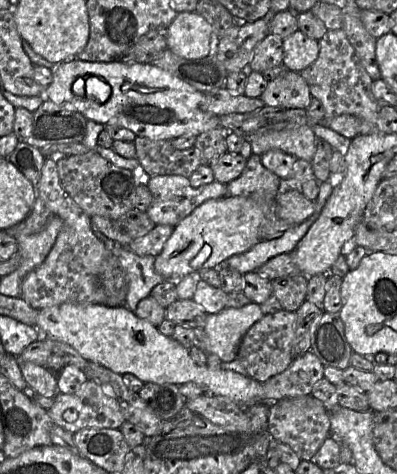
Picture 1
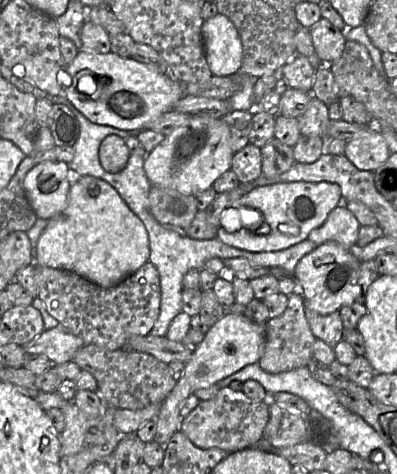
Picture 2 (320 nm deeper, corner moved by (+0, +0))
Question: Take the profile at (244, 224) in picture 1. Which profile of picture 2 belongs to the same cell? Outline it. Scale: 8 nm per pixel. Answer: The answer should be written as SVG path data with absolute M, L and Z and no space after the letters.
M285 182L257 186L243 197L233 202L229 207L229 209L232 210L242 211L246 209L257 211L261 216L261 220L255 224L256 226L253 228L253 231L246 227L241 228L241 224L240 228L235 230L235 227L231 226L229 222L225 224L221 220L222 226L218 227L216 238L229 246L249 252L273 252L284 250L306 240L309 233L320 227L327 219L329 213L339 205L344 206L344 199L339 185L335 183Z

